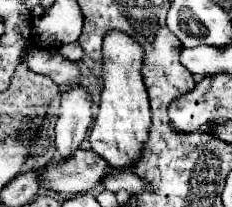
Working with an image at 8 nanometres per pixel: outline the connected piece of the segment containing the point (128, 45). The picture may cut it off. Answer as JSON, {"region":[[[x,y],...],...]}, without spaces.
{"region":[[[111,30],[111,34],[107,34],[103,40],[103,56],[103,92],[89,142],[93,152],[97,152],[111,168],[135,168],[141,160],[141,152],[151,128],[149,98],[143,86],[143,76],[139,74],[139,68],[143,66],[143,48],[131,40],[131,36]]]}

